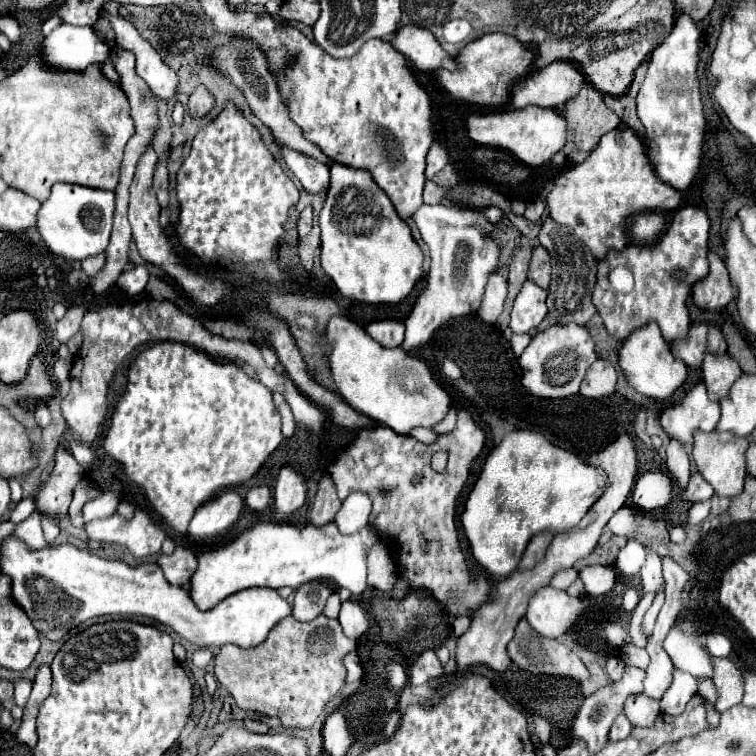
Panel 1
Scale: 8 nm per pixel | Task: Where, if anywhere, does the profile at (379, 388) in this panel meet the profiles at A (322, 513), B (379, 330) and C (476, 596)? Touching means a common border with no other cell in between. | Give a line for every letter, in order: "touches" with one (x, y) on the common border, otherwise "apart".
A: apart
B: touches (378, 341)
C: touches (392, 429)

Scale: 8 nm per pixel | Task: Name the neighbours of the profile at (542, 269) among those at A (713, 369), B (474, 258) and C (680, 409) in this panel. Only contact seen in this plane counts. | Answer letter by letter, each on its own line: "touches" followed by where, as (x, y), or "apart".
A: apart
B: apart
C: apart

